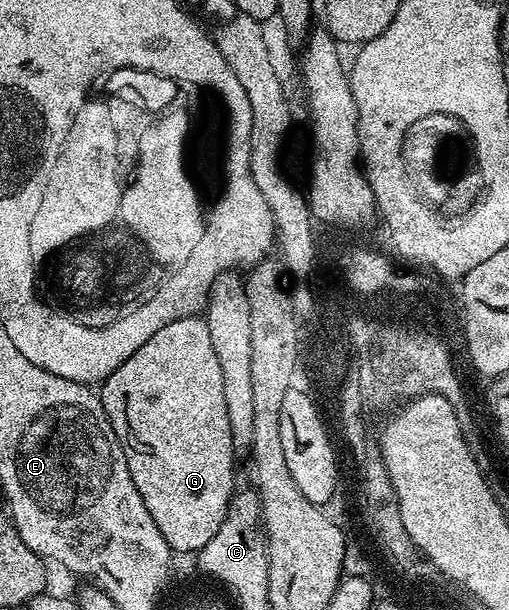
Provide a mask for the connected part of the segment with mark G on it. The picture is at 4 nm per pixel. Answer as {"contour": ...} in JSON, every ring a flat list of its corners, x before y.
{"contour":[[186,315,178,321,171,321,166,327,157,329,154,335,150,335,150,339,144,341,142,347,138,347,134,355,130,355,130,359,126,359,126,363,119,365,104,380,99,386,98,396,110,419,110,427,114,427,114,435,118,435,120,445,124,448,126,463,130,467,134,485,138,487,146,503,146,511,150,511,150,519,158,523,158,531,162,531,162,539,166,539,166,543,177,554,199,554,200,549,206,547,206,543,210,543,214,535,218,535,218,527,222,527,226,519,228,506,232,504,234,490,237,488,235,485,236,461,238,461,238,454,234,451,234,443,230,435,230,415,226,413,226,387,222,381,222,363,218,363,218,354,214,351,213,340,210,339,210,327,207,320,203,316]]}

